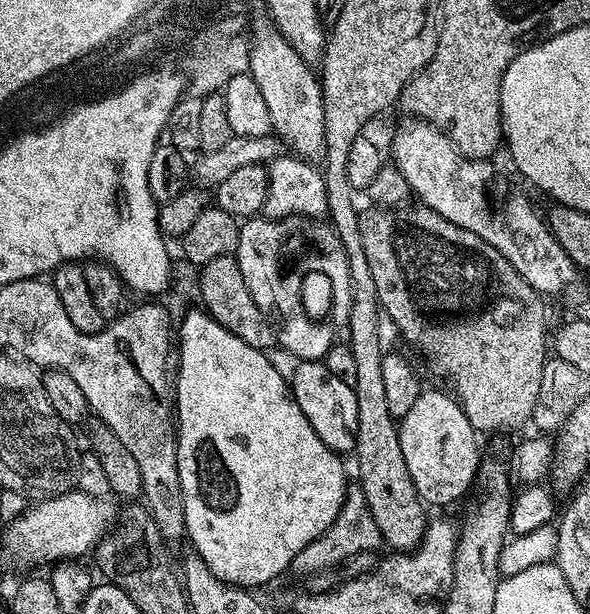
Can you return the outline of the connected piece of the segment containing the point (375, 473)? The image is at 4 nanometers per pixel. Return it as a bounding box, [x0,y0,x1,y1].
[346,248,428,552]

